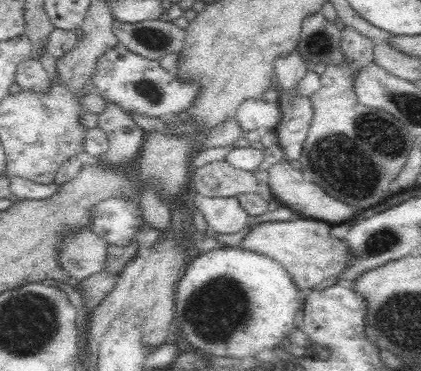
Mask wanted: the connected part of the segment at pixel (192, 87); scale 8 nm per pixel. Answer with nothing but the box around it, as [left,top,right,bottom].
[94,48,200,118]

